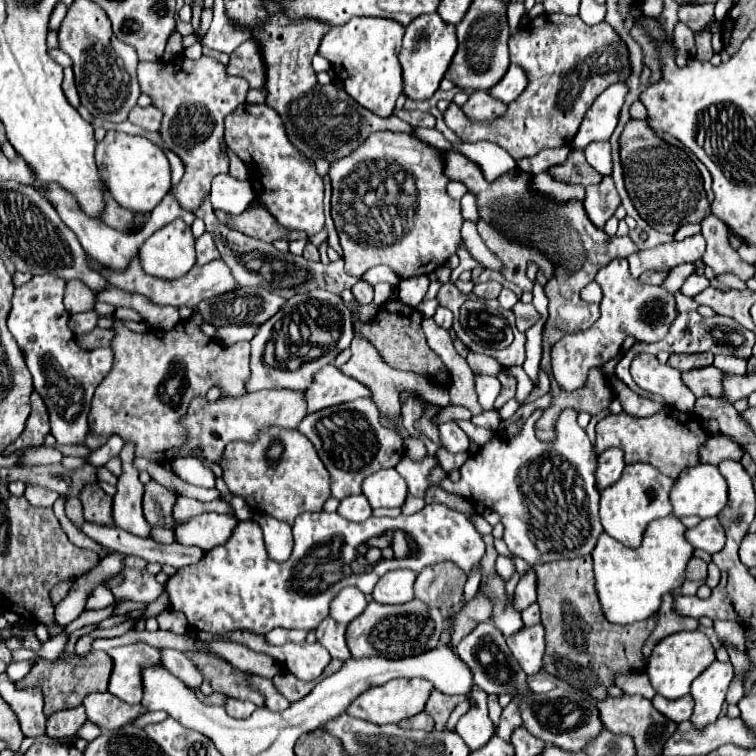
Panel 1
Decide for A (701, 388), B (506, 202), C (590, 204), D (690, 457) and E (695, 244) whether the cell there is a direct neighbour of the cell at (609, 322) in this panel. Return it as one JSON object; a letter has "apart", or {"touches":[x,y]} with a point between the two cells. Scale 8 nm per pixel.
{"A":"apart","B":{"touches":[570,334]},"C":"apart","D":"apart","E":{"touches":[630,270]}}

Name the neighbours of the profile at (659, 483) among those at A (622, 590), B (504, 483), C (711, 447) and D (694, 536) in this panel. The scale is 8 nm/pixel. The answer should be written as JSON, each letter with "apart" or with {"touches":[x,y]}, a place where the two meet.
{"A":{"touches":[641,537]},"B":{"touches":[598,512]},"C":"apart","D":"apart"}

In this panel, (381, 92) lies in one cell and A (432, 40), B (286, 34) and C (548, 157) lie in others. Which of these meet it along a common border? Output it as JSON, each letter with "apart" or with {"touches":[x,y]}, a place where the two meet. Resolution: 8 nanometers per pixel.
{"A":{"touches":[399,61]},"B":{"touches":[366,107]},"C":"apart"}

